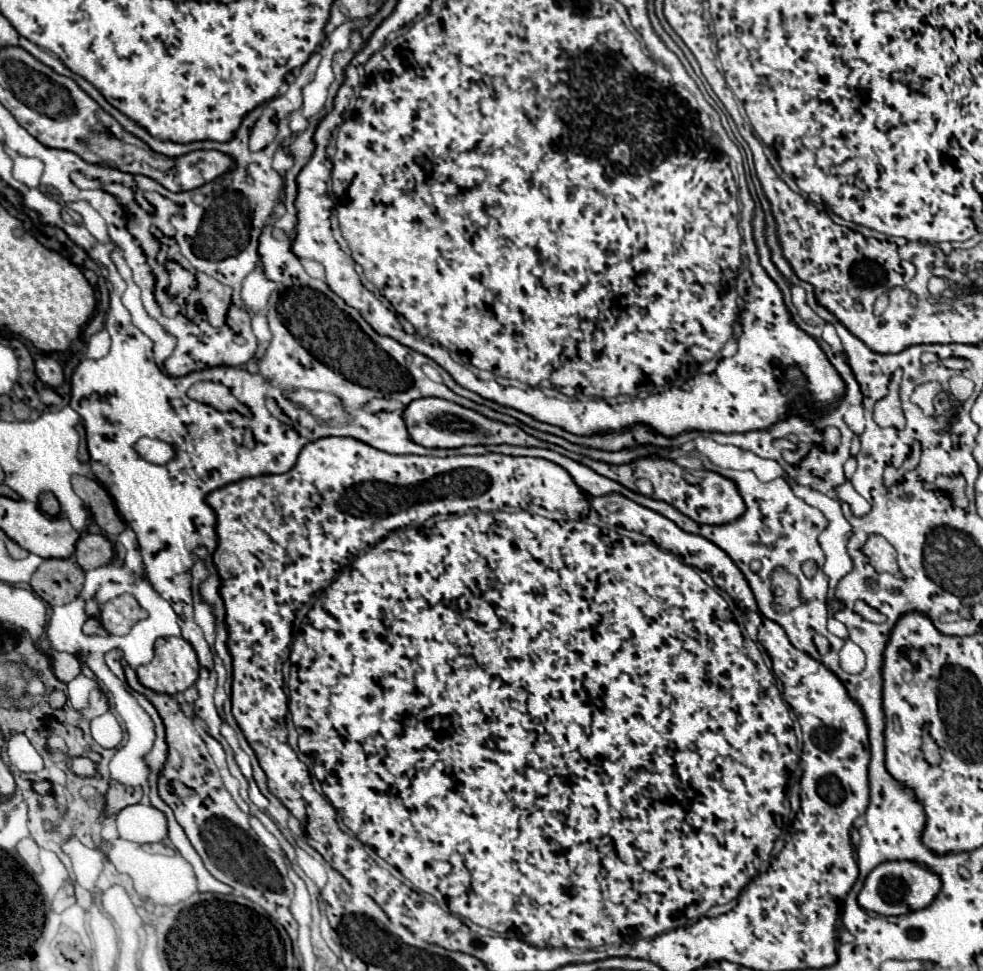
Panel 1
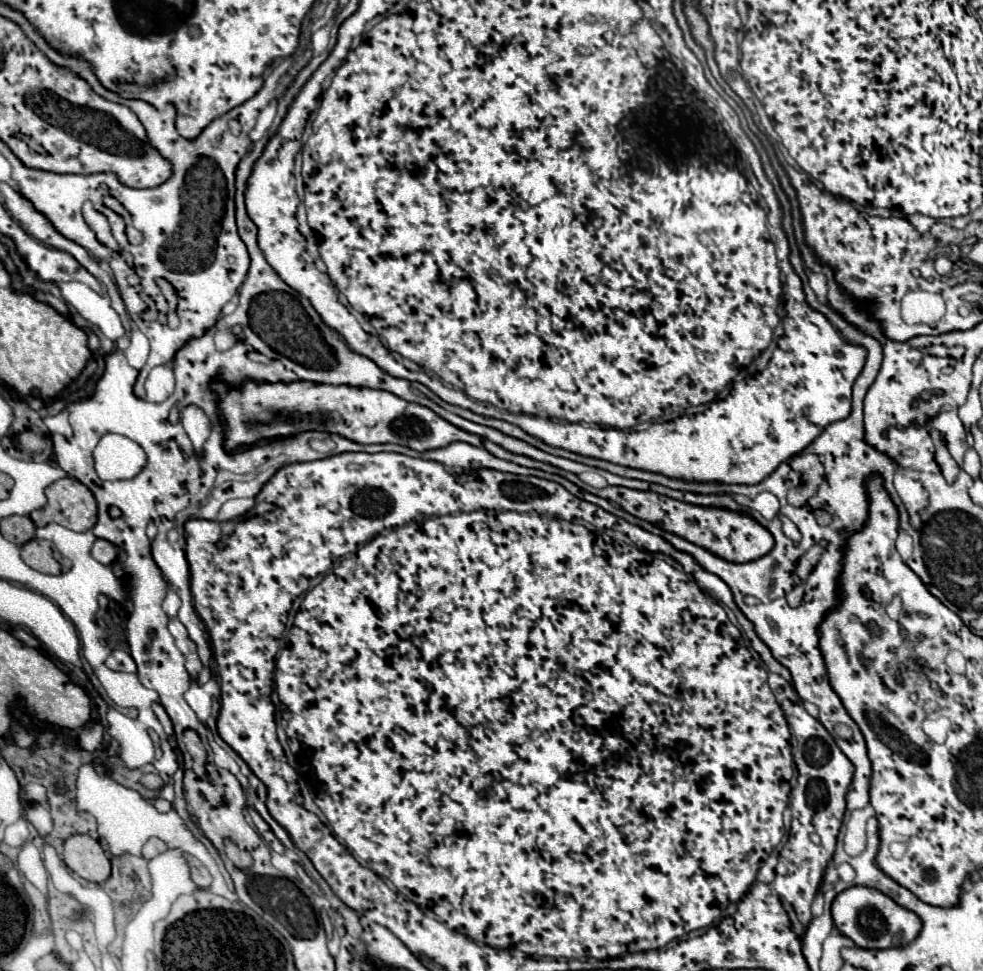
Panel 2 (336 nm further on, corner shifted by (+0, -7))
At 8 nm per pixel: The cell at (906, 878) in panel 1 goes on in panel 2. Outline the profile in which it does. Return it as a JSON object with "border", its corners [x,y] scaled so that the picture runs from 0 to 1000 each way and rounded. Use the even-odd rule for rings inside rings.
{"border":[[[866,911],[864,916],[856,918],[847,928],[845,940],[847,940],[849,955],[858,963],[868,967],[872,975],[878,975],[878,977],[902,977],[902,975],[923,973],[935,963],[939,955],[933,940],[910,930],[900,920],[880,911]]]}

